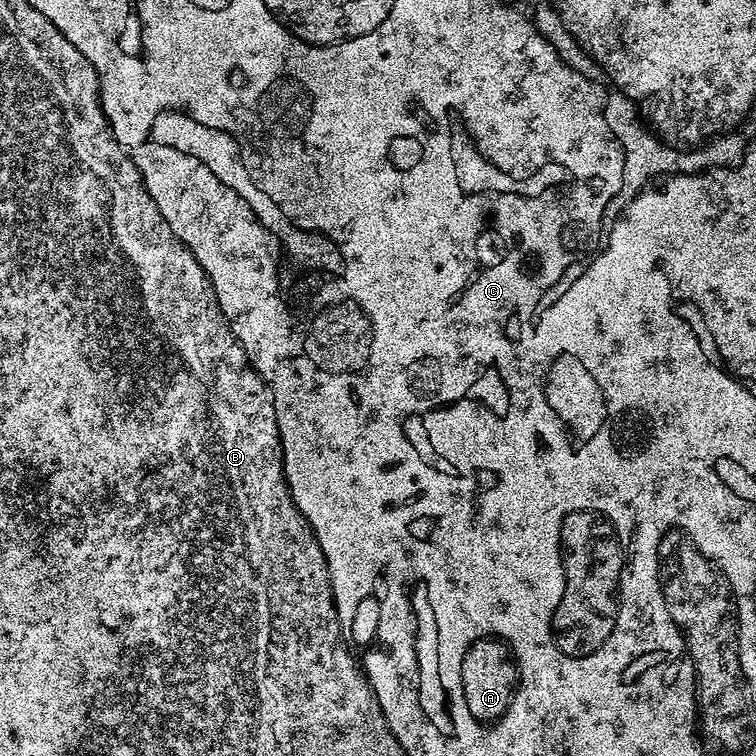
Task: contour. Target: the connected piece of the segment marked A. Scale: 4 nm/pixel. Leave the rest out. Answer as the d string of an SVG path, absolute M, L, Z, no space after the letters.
M499 634L472 636L472 640L464 644L464 652L460 652L460 672L456 672L456 676L460 676L460 700L464 700L464 708L468 708L468 716L472 716L472 724L476 724L480 732L500 728L500 724L508 720L520 688L524 688L524 668L520 668L516 644L512 644L508 636Z

